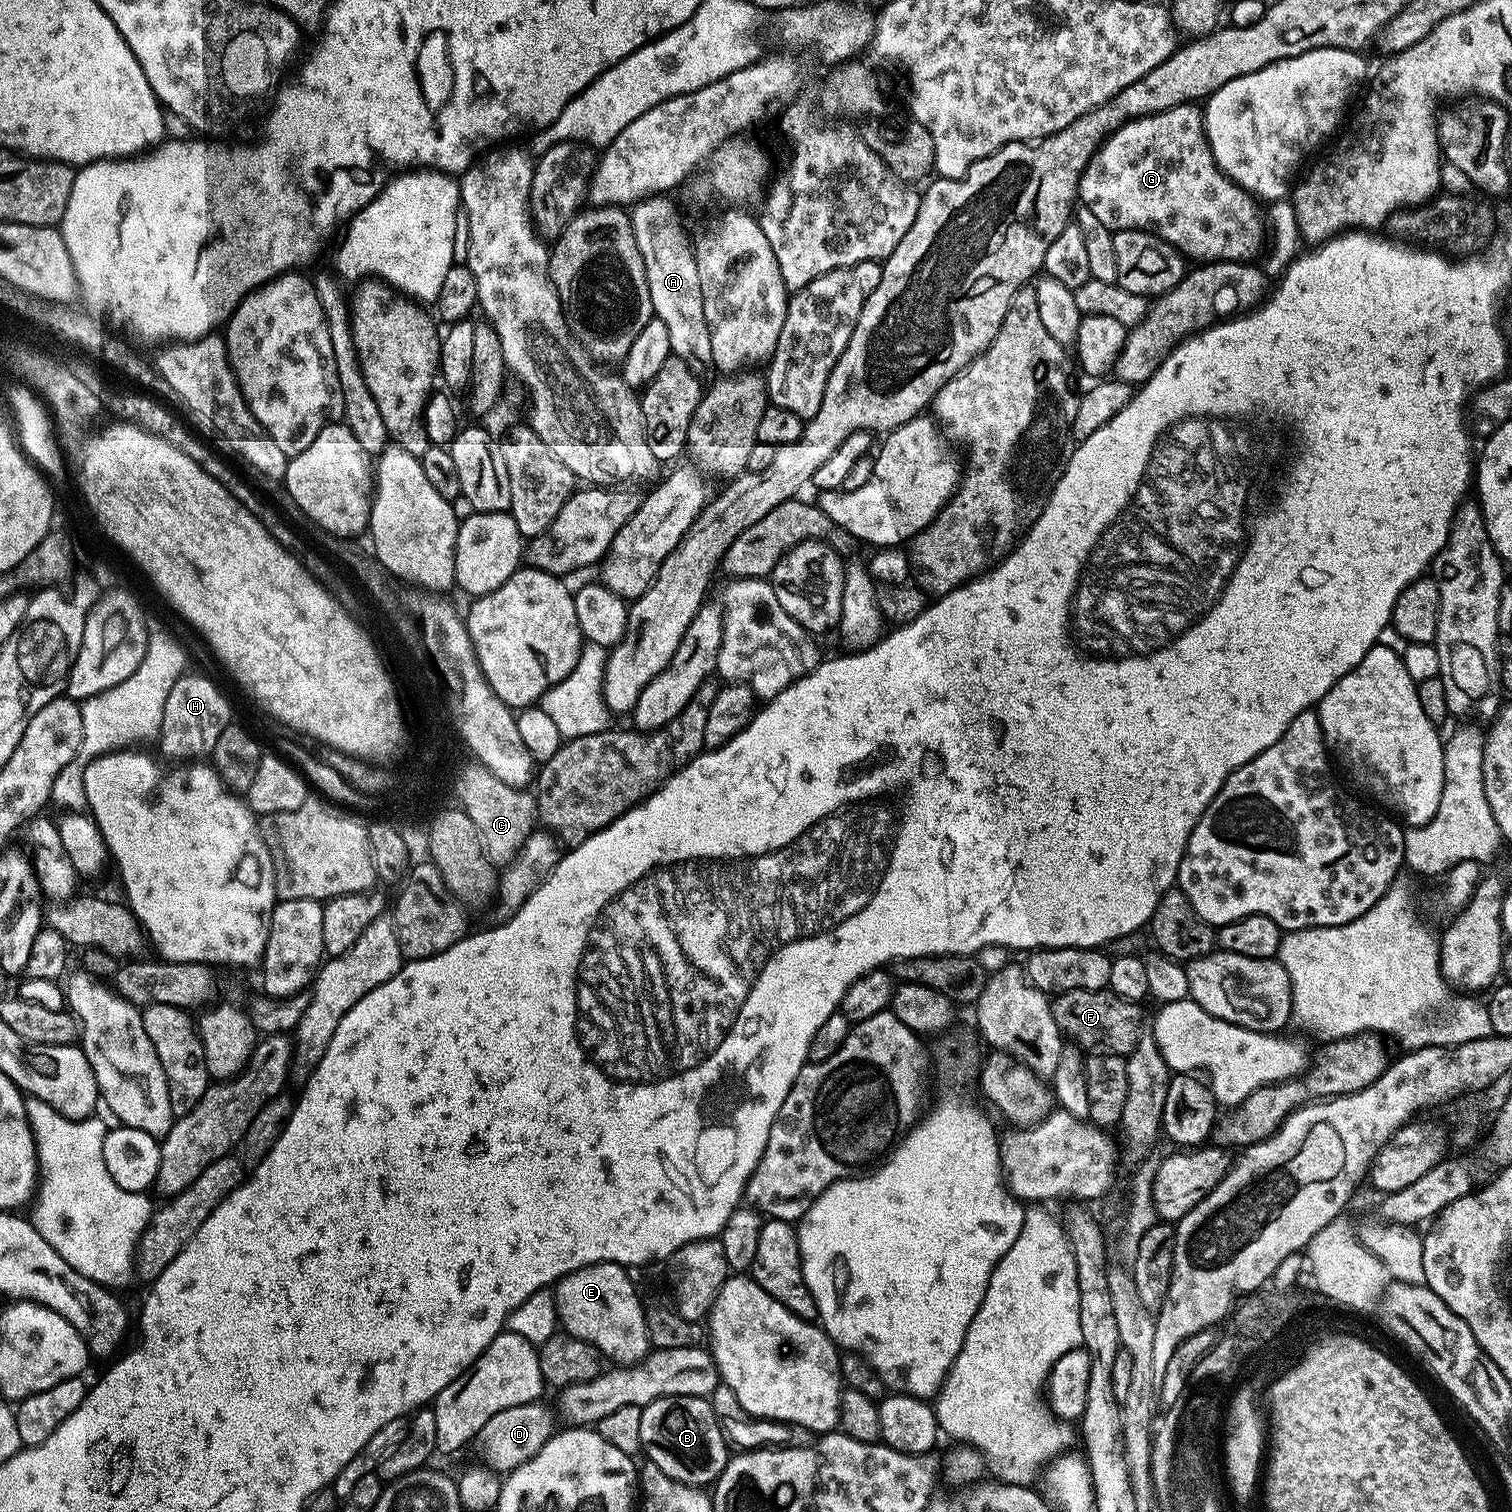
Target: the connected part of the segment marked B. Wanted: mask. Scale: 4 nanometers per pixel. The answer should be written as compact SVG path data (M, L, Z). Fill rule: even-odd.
M660 1396L642 1409L640 1452L670 1478L694 1488L715 1485L730 1459L729 1441L720 1429L711 1399L702 1396Z

